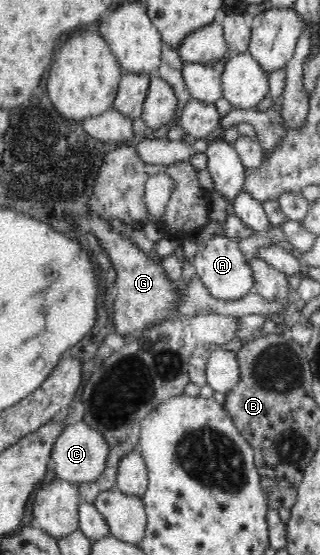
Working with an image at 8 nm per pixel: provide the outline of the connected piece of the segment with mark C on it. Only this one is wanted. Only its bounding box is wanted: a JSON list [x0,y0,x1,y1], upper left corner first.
[50,420,109,485]

